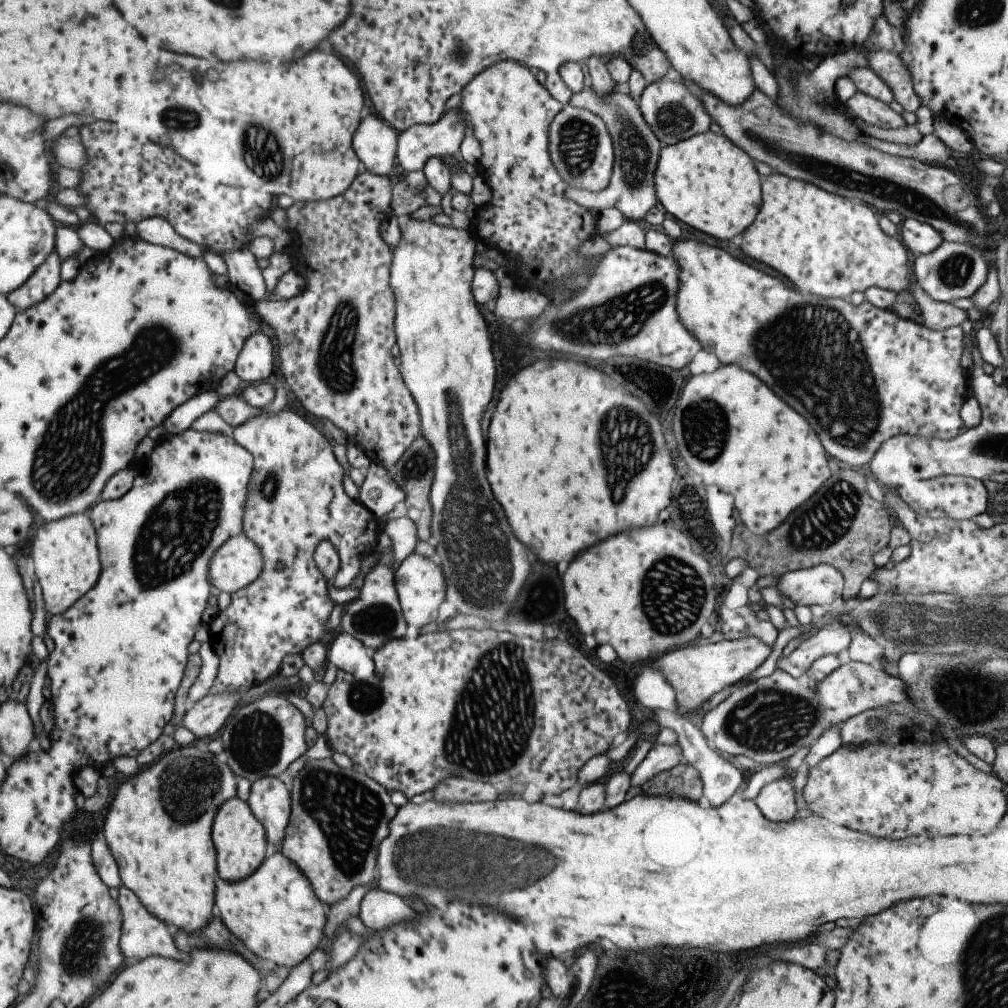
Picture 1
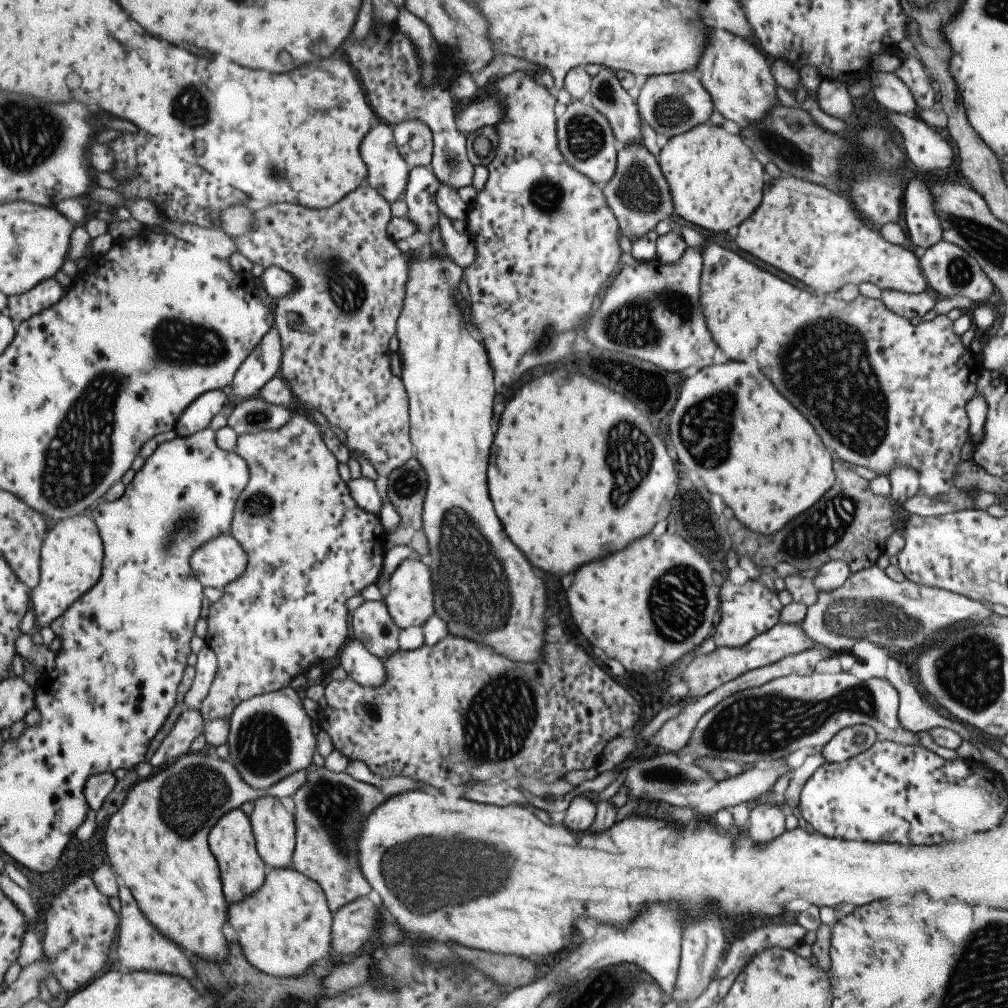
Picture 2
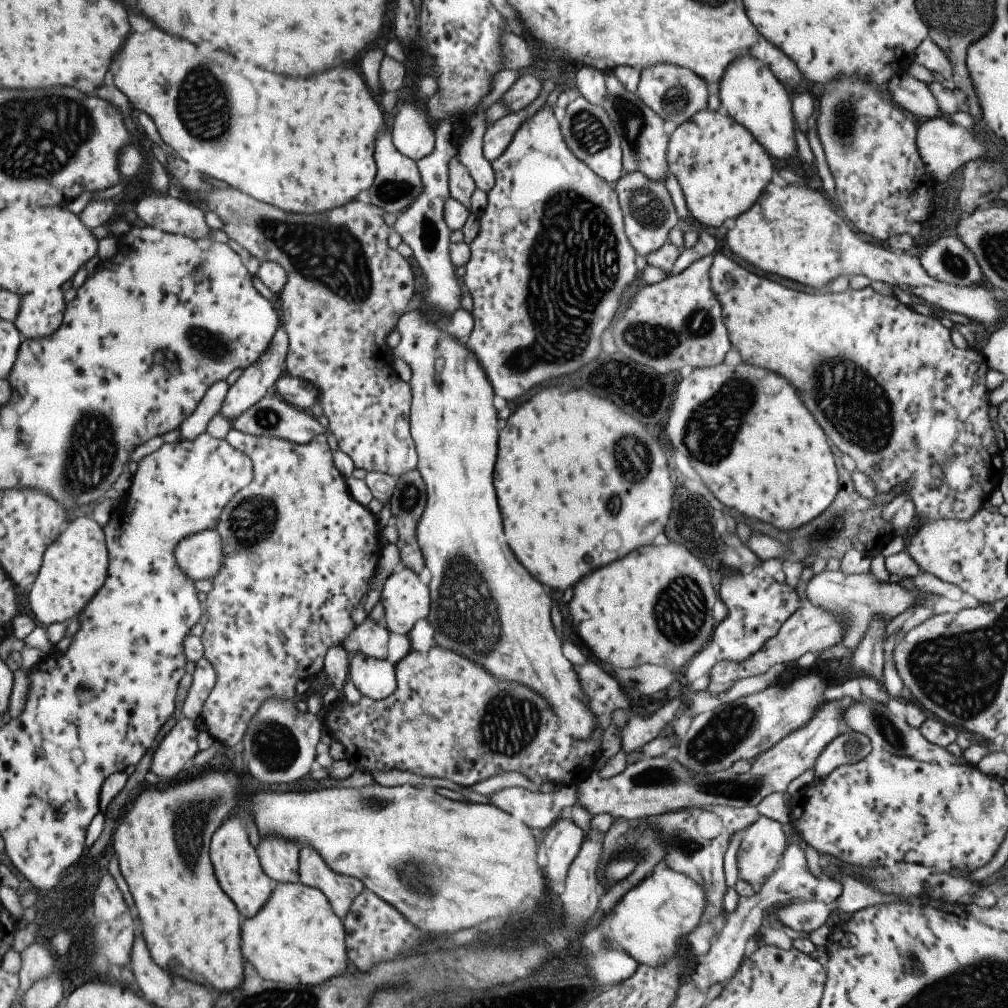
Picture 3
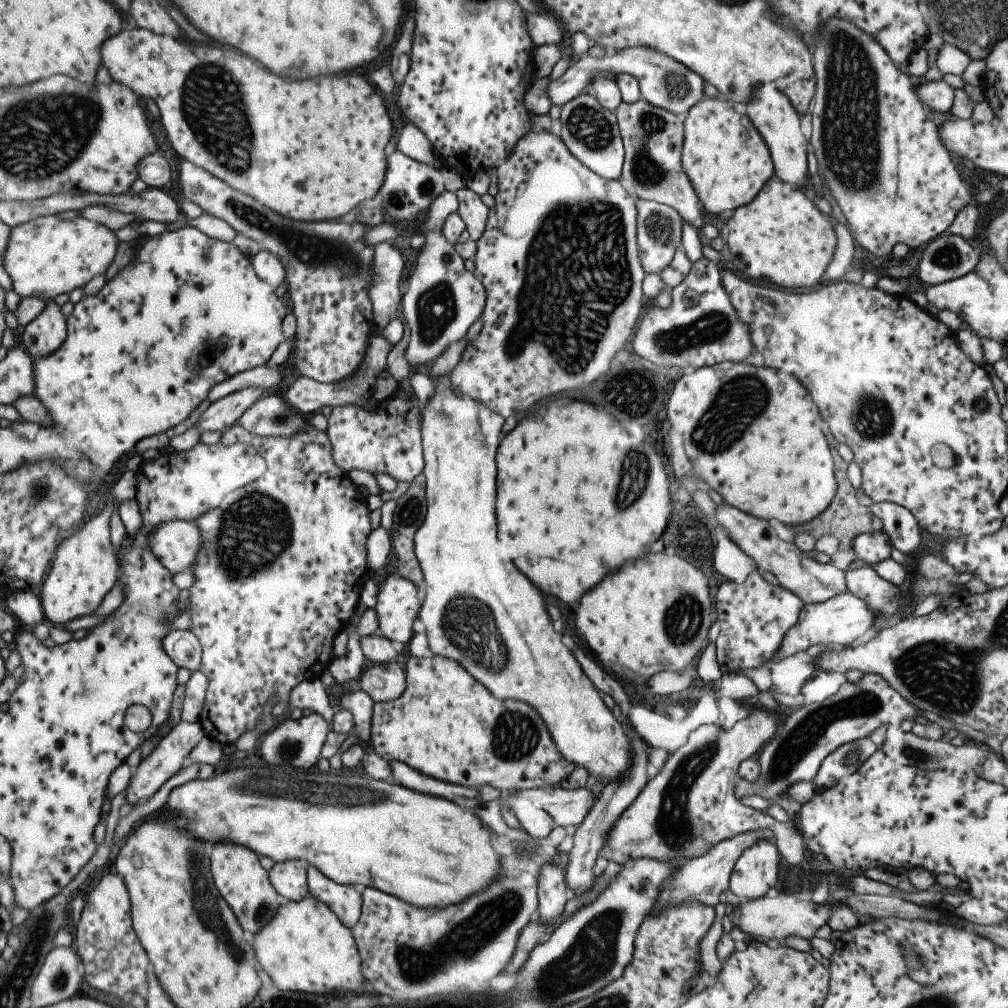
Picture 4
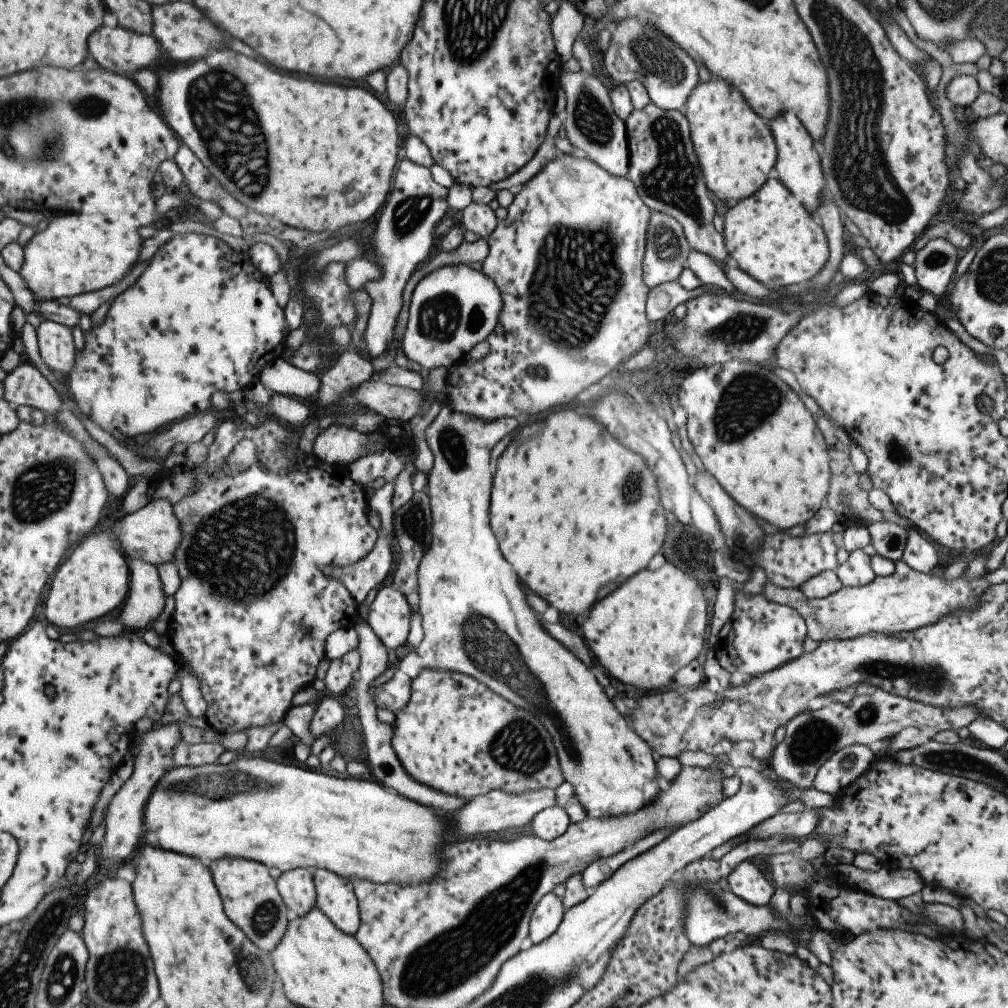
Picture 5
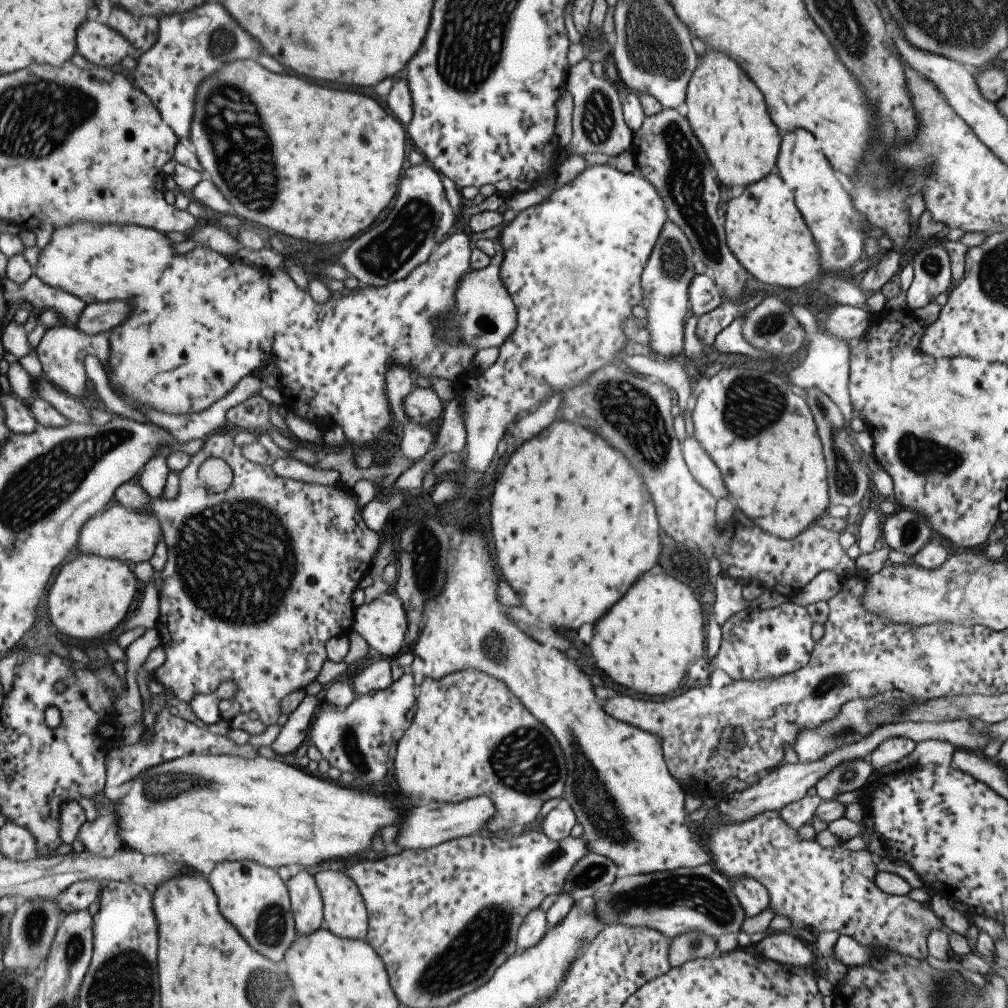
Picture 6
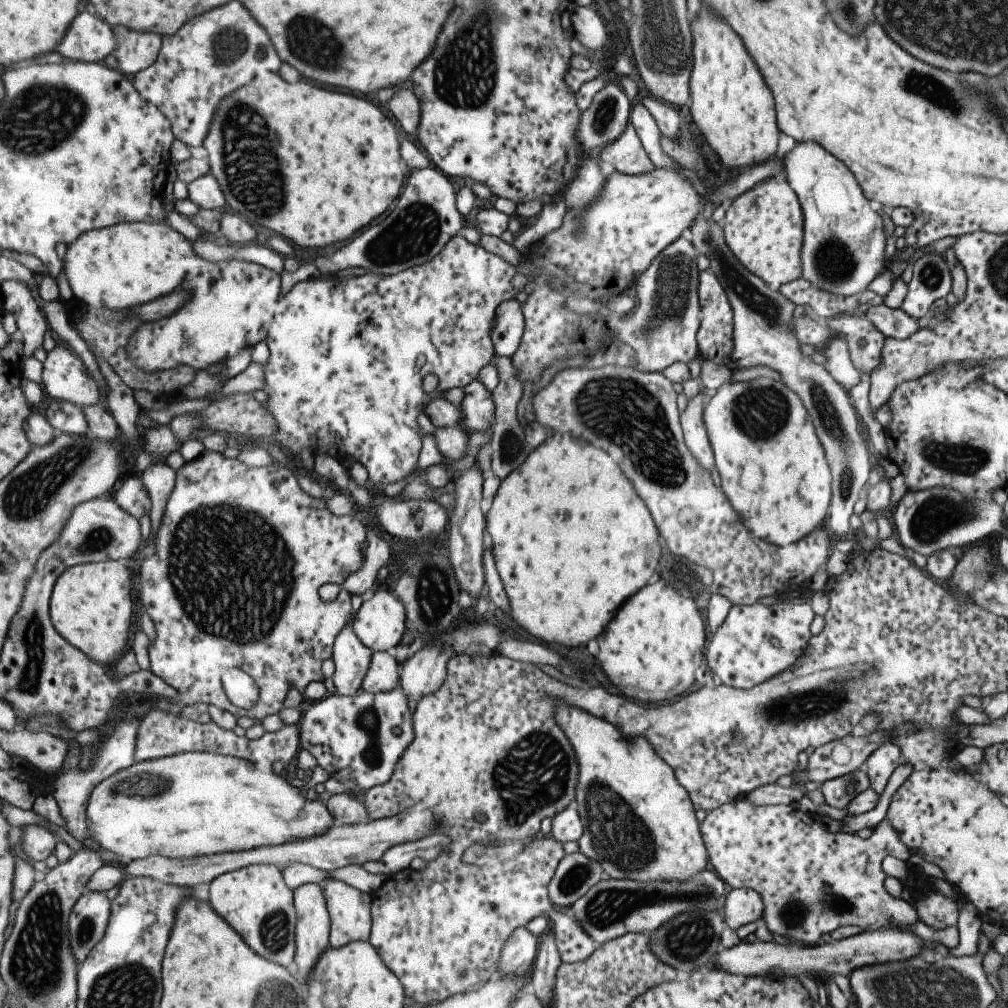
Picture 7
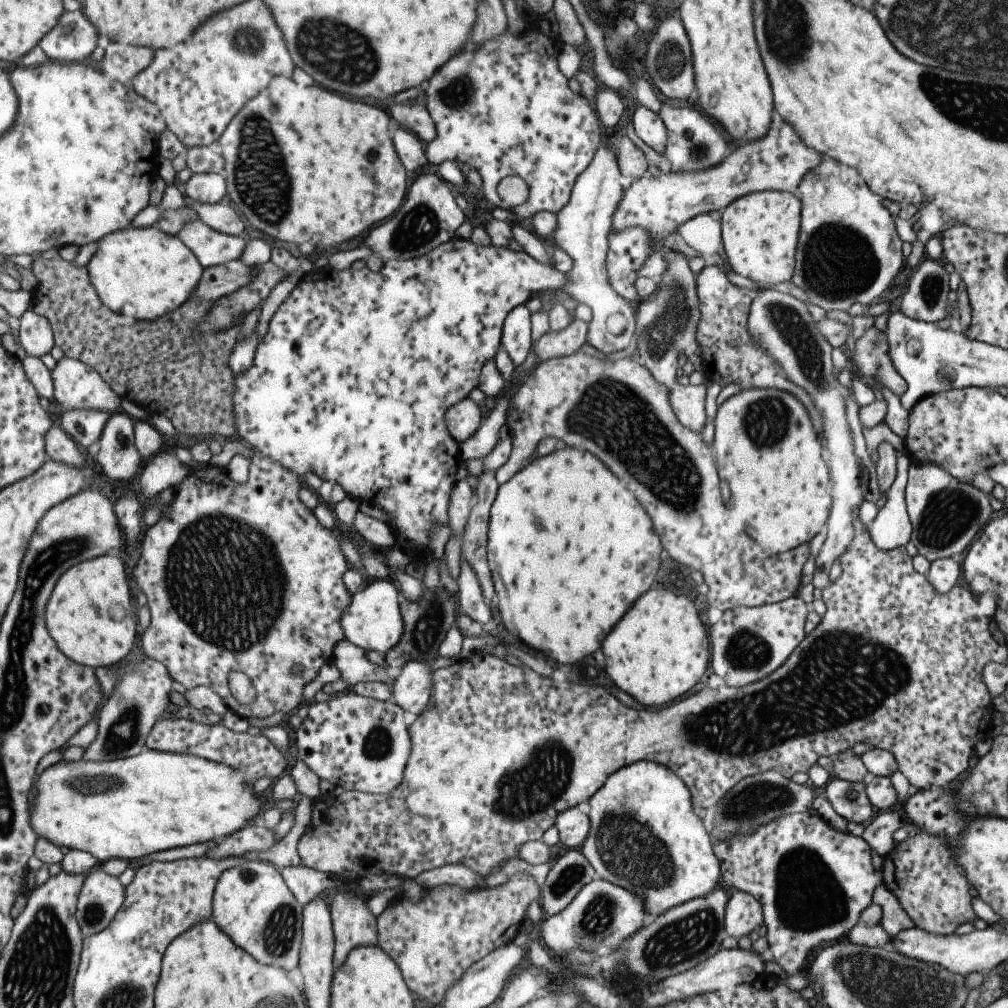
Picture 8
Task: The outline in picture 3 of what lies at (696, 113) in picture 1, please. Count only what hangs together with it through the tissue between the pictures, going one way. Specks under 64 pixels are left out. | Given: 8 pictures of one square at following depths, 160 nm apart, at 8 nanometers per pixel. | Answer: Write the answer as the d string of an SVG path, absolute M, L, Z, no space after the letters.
M651 64L651 66L641 68L639 72L635 94L664 122L682 124L685 120L689 120L695 112L707 107L706 83L687 68L673 64Z

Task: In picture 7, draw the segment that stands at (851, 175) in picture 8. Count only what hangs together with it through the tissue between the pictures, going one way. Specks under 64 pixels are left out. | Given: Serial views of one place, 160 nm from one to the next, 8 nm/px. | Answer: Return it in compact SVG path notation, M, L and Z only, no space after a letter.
M807 140L797 142L786 152L782 156L782 164L787 184L798 198L802 212L801 278L834 295L851 296L863 293L873 279L886 276L884 261L887 259L883 258L885 238L881 220L869 208L851 172L819 144L809 144Z

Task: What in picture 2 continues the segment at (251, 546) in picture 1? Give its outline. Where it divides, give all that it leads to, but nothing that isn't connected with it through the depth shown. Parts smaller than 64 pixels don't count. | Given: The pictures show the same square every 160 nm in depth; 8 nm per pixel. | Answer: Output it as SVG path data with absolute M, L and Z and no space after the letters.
M230 534L208 540L189 557L190 567L199 584L217 589L241 576L247 563L244 548Z

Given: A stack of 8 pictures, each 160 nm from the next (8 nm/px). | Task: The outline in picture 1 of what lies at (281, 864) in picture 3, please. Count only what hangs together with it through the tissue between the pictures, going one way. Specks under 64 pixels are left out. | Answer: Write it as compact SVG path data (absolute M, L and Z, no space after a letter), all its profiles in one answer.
M262 776L250 784L247 806L253 816L263 825L266 841L280 852L284 836L287 835L290 813L290 791L280 779Z

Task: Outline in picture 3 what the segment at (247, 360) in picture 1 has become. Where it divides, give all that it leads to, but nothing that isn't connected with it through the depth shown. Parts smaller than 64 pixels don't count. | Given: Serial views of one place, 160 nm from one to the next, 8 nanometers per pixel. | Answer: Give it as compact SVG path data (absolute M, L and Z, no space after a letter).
M282 327L277 328L277 332L273 334L267 350L257 358L257 362L253 362L251 366L243 369L243 374L229 386L226 396L223 398L222 406L219 408L219 415L222 418L235 419L241 412L245 412L247 408L250 408L257 402L272 391L273 384L281 376L281 372L284 370L286 353L288 350L288 339L285 330Z

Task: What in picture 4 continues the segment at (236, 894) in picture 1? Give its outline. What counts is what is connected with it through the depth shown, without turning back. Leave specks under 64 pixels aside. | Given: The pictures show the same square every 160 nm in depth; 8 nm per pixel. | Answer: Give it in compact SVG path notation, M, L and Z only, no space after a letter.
M308 892L305 896L302 896L296 901L283 900L283 903L281 903L274 912L273 918L269 920L264 927L261 927L255 934L250 936L250 938L257 966L261 968L261 970L265 971L265 974L269 975L271 982L279 990L318 995L324 995L325 993L342 993L343 991L353 990L352 994L355 996L357 992L361 994L363 986L368 987L360 971L359 955L357 954L351 931L344 924L341 924L341 921L337 918L337 916L335 916L335 913L325 903L322 903L318 898L311 896Z

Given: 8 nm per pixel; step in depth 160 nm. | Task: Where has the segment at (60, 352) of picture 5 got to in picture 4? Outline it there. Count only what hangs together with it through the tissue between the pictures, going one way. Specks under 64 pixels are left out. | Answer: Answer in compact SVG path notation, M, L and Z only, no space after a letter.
M53 299L43 302L45 303L43 310L18 333L18 342L32 358L44 357L56 350L66 335L66 317L61 313L60 306Z

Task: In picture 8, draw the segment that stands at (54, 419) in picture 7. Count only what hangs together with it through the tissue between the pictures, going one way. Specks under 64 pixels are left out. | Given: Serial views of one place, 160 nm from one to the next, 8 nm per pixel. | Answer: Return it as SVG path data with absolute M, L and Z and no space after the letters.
M93 409L59 411L59 426L76 444L86 448L99 437L110 413Z

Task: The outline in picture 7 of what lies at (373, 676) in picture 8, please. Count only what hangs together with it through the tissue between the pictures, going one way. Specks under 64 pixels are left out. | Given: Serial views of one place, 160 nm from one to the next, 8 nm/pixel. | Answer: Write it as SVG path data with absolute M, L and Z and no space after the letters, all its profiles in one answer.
M350 595L349 601L350 617L334 638L330 656L334 664L332 674L334 692L344 697L353 696L360 690L372 654L372 651L361 644L352 629L354 614L362 602L361 595Z

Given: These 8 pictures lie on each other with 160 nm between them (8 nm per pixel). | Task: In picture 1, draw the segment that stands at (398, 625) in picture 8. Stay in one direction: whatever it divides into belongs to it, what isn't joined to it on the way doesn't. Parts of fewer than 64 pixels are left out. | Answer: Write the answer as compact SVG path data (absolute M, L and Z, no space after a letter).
M413 551L394 570L394 587L404 621L409 626L425 626L437 618L437 608L446 593L445 579L439 564Z

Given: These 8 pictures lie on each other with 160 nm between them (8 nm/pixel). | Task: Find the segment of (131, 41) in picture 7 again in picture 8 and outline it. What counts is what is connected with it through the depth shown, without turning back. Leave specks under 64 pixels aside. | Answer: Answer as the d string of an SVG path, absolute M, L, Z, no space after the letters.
M111 42L109 46L103 44L103 49L100 71L125 86L129 86L133 76L145 70L154 57L153 50L141 46L121 46Z

